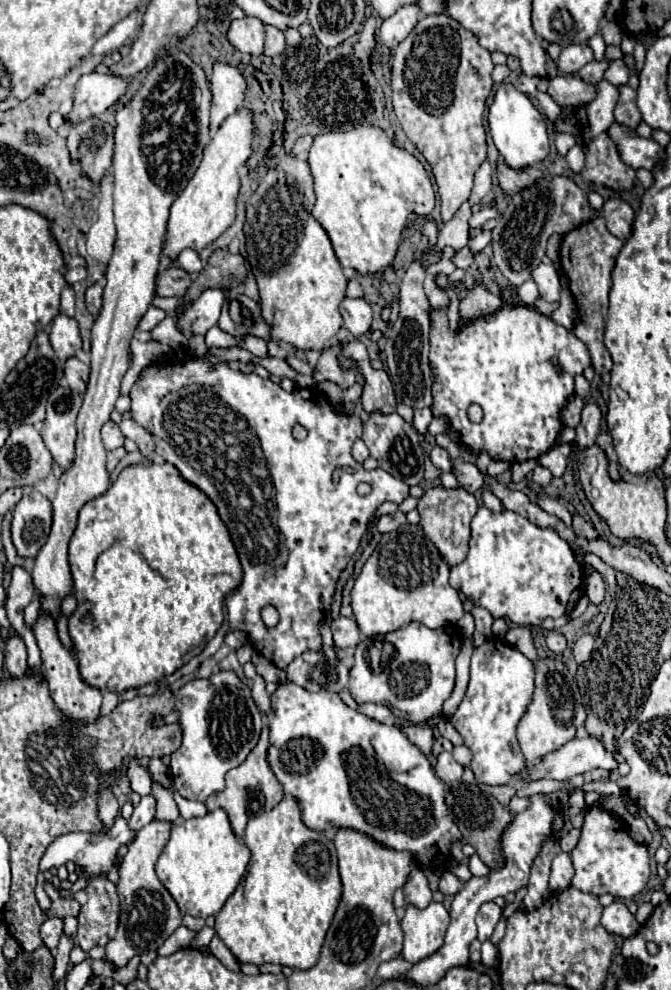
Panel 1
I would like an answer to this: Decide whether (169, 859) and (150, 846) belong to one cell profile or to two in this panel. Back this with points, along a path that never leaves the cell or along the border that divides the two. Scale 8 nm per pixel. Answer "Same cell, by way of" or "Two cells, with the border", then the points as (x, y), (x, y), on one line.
Two cells, with the border (172, 824), (170, 839), (160, 854), (155, 869), (160, 882), (170, 892), (183, 915)

